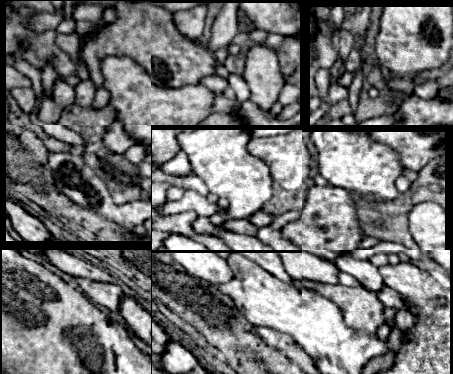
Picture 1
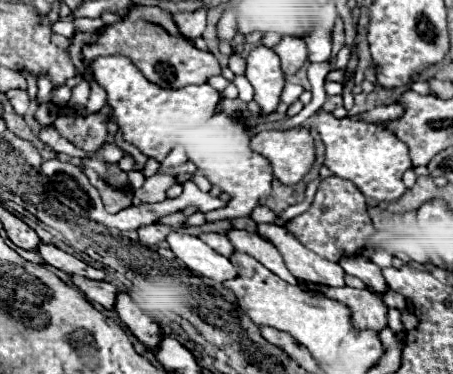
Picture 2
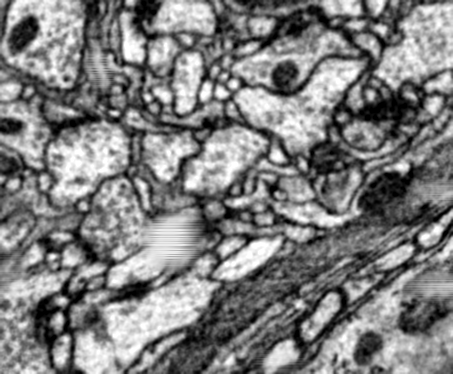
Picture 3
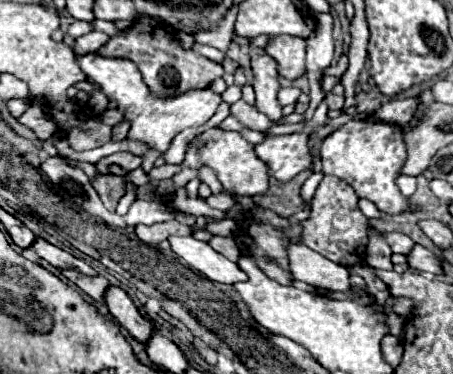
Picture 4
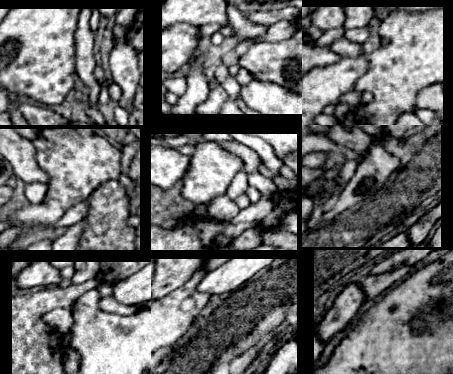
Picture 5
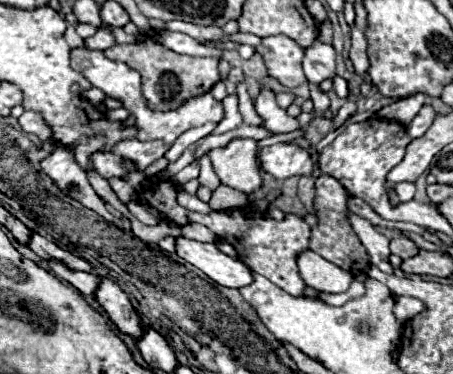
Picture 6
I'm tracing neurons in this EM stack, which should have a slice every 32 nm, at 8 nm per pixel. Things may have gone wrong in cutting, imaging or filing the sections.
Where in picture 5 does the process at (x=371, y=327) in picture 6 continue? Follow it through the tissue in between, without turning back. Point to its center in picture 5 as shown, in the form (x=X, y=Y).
(x=116, y=351)

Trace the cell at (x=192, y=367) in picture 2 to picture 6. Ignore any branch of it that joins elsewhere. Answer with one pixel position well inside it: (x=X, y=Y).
(x=159, y=354)

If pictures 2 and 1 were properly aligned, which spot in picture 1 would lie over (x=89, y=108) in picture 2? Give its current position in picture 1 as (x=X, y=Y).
(x=95, y=108)

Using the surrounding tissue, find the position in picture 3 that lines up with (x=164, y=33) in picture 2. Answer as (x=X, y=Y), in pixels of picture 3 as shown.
(x=288, y=33)

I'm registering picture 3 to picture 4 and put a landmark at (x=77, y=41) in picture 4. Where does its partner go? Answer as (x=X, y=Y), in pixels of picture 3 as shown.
(x=375, y=41)

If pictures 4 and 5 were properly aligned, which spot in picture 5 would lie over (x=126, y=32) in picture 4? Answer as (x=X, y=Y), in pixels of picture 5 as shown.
(x=315, y=38)

